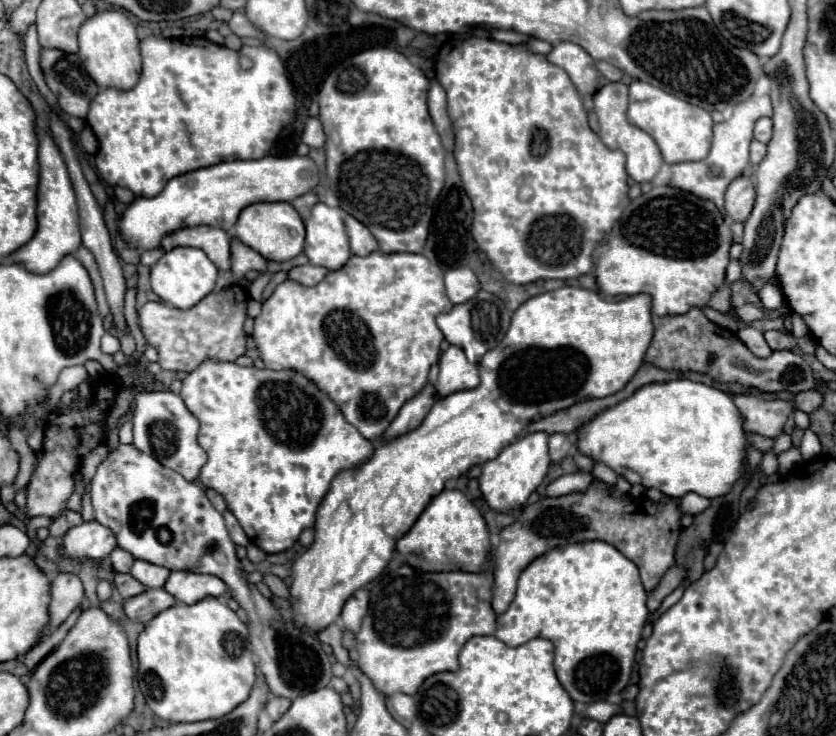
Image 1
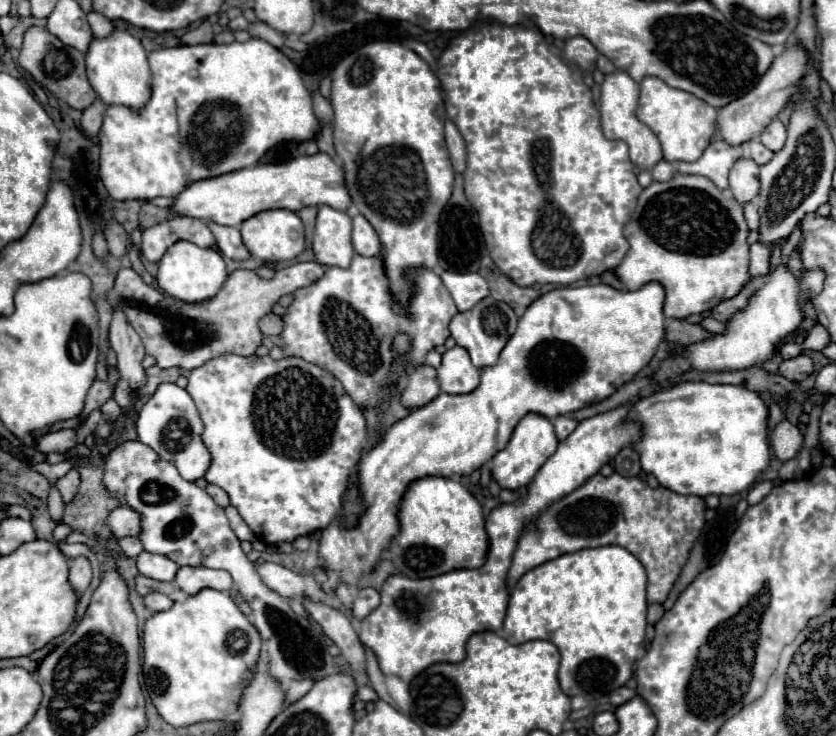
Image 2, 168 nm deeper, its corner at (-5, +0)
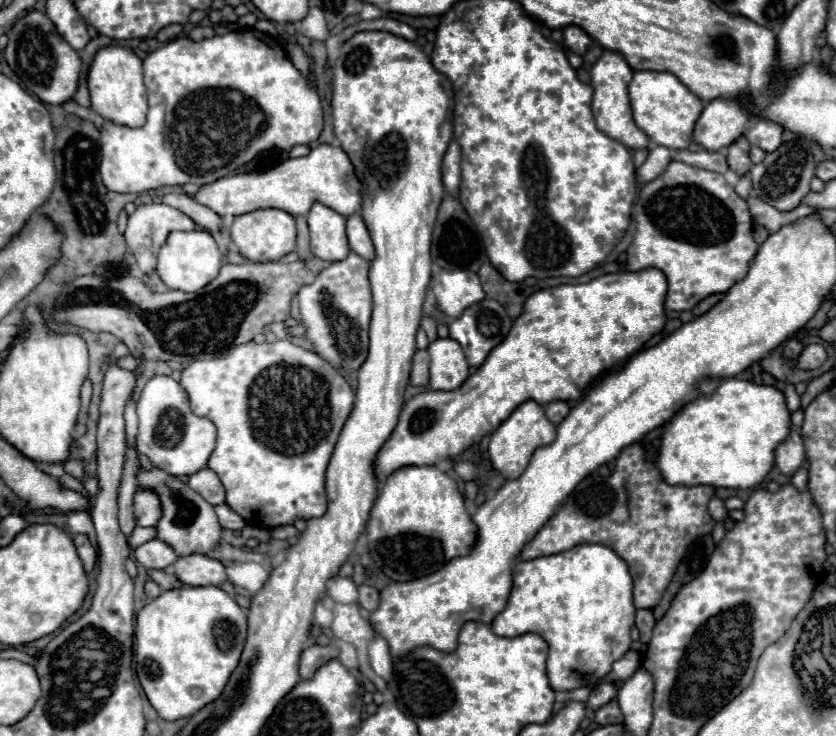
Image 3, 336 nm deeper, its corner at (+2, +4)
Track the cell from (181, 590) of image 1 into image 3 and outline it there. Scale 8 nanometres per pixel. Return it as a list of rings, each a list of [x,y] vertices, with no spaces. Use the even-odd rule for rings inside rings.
[[[192,554],[174,562],[174,574],[184,586],[222,586],[226,582],[226,568],[204,554]]]

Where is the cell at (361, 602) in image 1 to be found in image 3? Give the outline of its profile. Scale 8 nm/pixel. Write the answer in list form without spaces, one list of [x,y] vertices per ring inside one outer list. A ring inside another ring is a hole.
[[[358,586],[358,592],[360,592],[360,600],[358,600],[360,608],[366,612],[374,612],[378,606],[378,590],[372,586]]]

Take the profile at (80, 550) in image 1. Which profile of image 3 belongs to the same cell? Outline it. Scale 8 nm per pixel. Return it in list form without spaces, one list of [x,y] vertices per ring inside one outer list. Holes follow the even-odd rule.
[[[140,490],[134,494],[134,518],[138,526],[156,526],[160,520],[160,502],[154,492]]]

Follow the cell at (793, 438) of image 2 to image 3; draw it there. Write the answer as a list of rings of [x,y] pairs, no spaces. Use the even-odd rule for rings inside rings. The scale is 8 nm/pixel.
[[[790,430],[788,438],[784,442],[778,444],[776,448],[776,466],[780,468],[782,474],[792,476],[800,464],[806,462],[806,454],[804,454],[804,444],[802,444],[802,436],[798,430]]]

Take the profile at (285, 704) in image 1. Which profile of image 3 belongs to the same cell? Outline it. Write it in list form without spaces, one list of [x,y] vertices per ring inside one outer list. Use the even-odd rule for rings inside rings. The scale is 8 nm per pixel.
[[[312,644],[308,648],[304,648],[302,656],[300,656],[300,666],[298,666],[298,672],[300,672],[300,678],[302,680],[308,680],[312,678],[312,674],[324,664],[324,662],[330,662],[332,658],[338,656],[338,648],[334,644],[328,644],[328,646],[318,646],[318,644]]]

